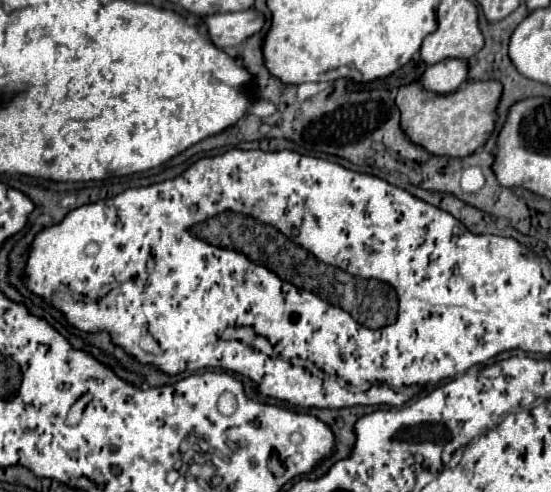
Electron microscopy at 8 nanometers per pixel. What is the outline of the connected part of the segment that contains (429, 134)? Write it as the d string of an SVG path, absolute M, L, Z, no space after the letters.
M465 81L453 93L429 93L419 83L399 89L395 103L401 111L401 131L413 145L423 147L431 155L467 157L483 147L495 125L495 107L501 97L499 81Z

